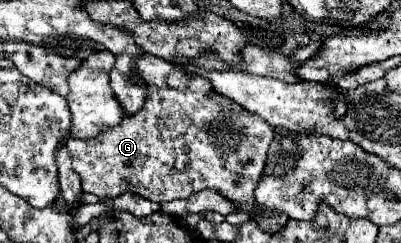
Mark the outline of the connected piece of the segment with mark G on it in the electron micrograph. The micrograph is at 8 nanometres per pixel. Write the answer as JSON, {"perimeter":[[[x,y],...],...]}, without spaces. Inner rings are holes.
{"perimeter":[[[141,52],[135,62],[135,72],[149,86],[147,100],[135,116],[127,116],[117,128],[107,128],[95,138],[65,140],[65,146],[73,160],[73,168],[81,176],[83,192],[91,192],[99,198],[133,192],[151,202],[163,204],[177,198],[189,198],[205,188],[215,188],[231,202],[235,202],[239,210],[249,212],[253,218],[253,190],[263,176],[267,148],[273,140],[275,130],[267,122],[263,122],[261,116],[255,116],[245,108],[239,108],[239,104],[235,104],[233,100],[217,94],[207,78],[191,76],[163,58]]]}

